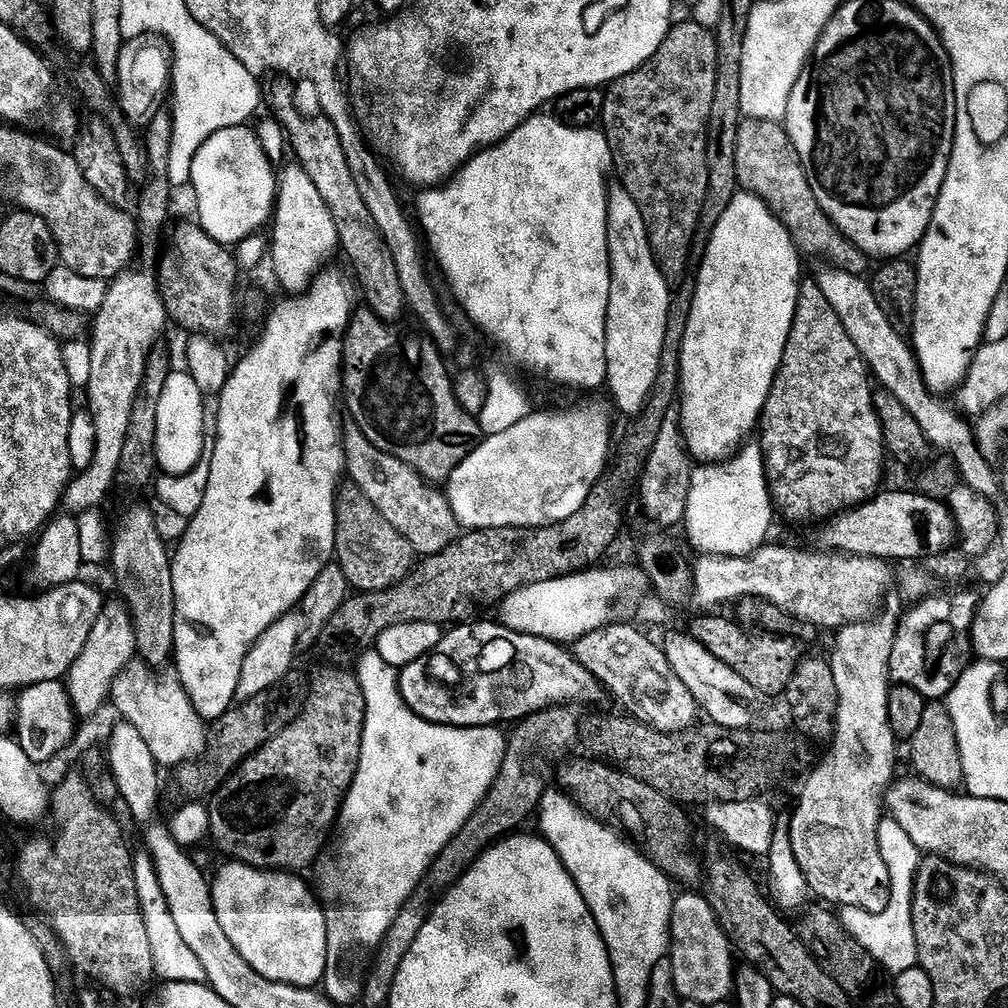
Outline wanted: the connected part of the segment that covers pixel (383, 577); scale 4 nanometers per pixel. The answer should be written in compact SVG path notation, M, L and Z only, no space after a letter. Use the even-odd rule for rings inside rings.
M341 487L336 494L335 563L348 572L345 578L357 593L386 591L407 578L412 571L412 547L402 534L395 532L380 517L376 507L361 494L359 488L347 487ZM358 538L364 541L356 540Z

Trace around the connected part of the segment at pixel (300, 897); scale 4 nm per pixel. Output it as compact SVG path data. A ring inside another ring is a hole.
M229 859L228 864L224 864L216 872L216 877L210 880L211 905L218 920L218 926L226 934L226 938L236 940L236 948L252 948L252 936L256 936L256 928L260 928L260 948L292 948L292 952L276 952L276 956L292 956L292 964L300 964L300 988L315 989L323 981L324 972L327 970L328 950L327 950L327 919L326 912L316 905L316 900L312 897L312 892L308 889L308 884L304 880L299 880L299 875L288 870L273 870L270 868L256 868L253 864L243 864L241 860ZM272 932L272 940L264 940Z

